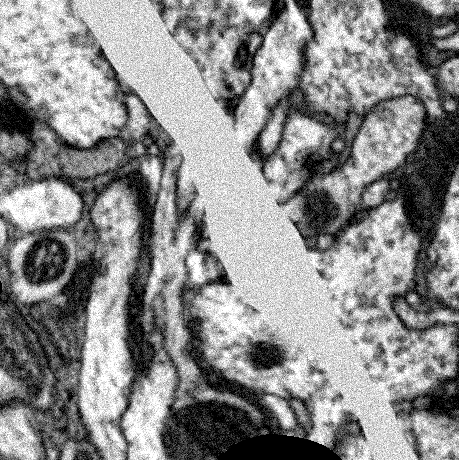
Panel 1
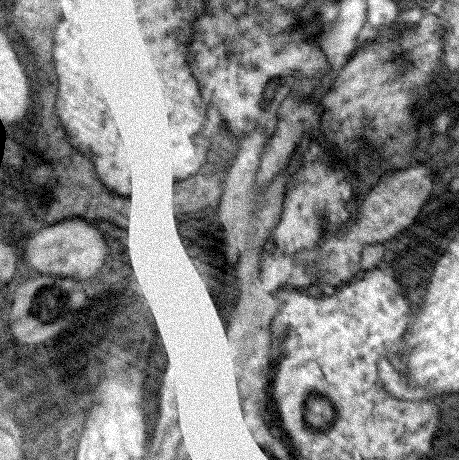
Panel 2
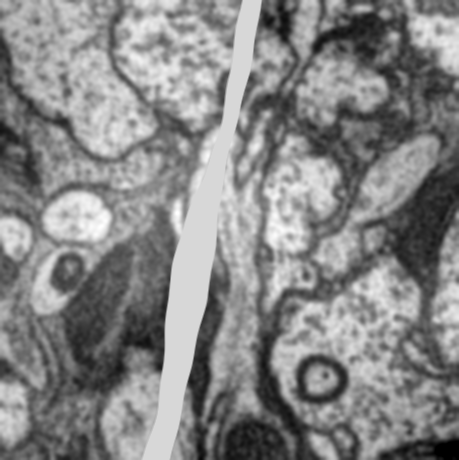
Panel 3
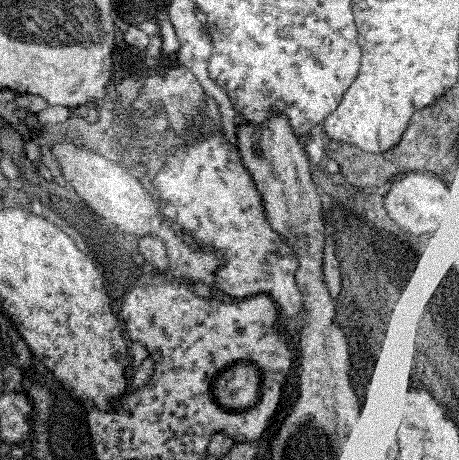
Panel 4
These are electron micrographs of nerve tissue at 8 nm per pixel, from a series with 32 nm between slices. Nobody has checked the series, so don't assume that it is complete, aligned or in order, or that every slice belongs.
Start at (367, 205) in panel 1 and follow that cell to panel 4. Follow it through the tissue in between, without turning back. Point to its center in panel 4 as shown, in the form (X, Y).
(151, 250)

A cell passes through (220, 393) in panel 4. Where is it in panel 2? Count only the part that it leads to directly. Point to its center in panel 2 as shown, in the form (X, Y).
(319, 412)

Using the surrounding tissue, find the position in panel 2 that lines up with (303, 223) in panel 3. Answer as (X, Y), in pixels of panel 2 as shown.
(316, 227)

